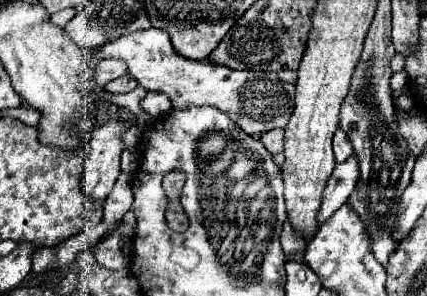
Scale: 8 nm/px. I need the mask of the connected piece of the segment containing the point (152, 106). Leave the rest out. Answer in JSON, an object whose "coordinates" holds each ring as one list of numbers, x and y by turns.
{"coordinates":[[148,91,146,97,140,101,140,107,142,107,144,113,148,113,152,117,160,117,160,115,166,115,172,109,172,103,170,103,170,99,166,99,166,95]]}

